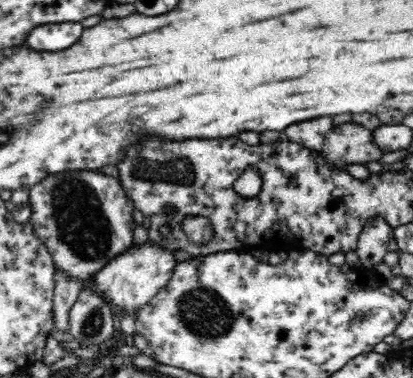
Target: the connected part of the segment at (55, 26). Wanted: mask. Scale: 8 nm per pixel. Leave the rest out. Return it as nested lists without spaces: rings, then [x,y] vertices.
[[[70,20],[66,23],[46,23],[34,28],[26,38],[27,46],[45,52],[65,50],[75,44],[83,32],[79,21]]]

